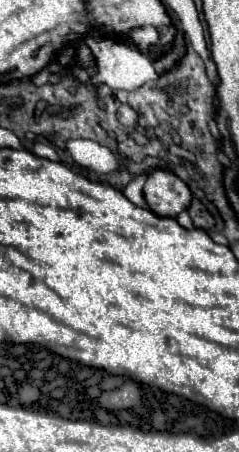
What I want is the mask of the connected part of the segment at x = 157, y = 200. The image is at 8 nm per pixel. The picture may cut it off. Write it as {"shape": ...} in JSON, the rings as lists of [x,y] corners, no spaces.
{"shape":[[[153,170],[143,186],[145,200],[157,216],[175,218],[191,204],[191,192],[179,176],[167,170]]]}

